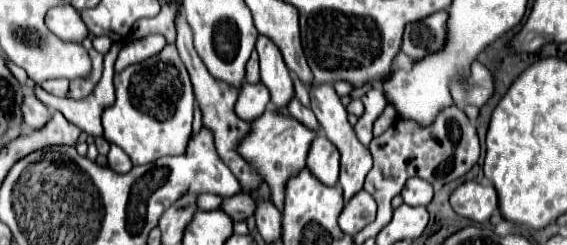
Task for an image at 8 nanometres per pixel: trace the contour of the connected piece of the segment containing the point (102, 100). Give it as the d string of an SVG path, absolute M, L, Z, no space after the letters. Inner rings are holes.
M112 44L108 54L104 56L104 72L100 82L96 84L94 92L88 94L88 98L74 100L74 98L58 98L36 86L36 96L50 108L50 110L60 110L64 118L72 124L76 124L82 132L88 136L100 136L102 134L102 124L100 116L106 106L114 102L114 86L112 86L112 76L114 76L114 60L118 56L120 44Z

